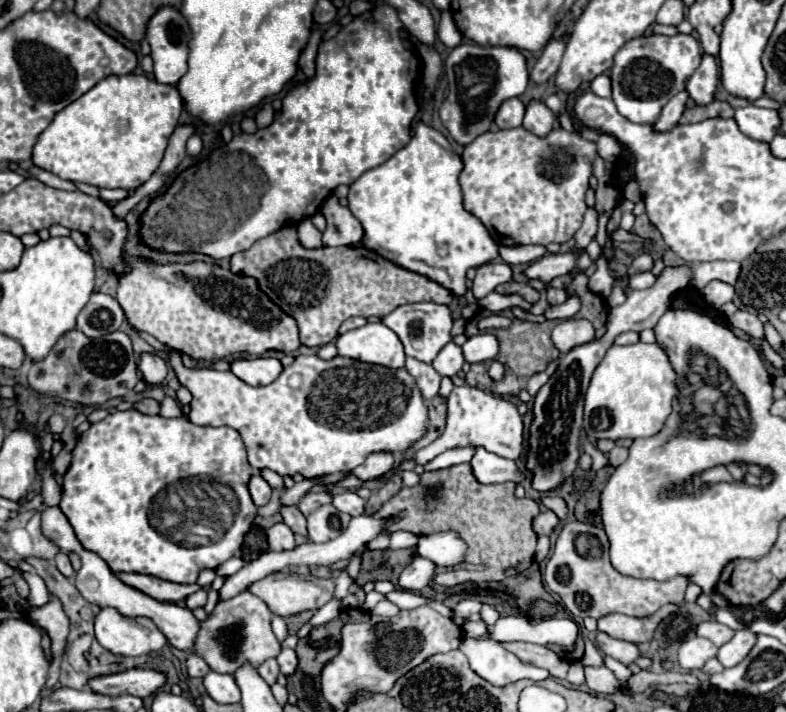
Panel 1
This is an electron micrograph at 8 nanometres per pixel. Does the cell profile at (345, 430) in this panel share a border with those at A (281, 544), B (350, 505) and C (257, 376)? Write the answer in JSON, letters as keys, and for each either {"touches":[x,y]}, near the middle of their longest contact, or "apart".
{"A":"apart","B":"apart","C":{"touches":[254,385]}}

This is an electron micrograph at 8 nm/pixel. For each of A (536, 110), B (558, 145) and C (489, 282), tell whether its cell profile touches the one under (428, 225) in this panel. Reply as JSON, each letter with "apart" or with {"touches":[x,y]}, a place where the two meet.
{"A":"apart","B":{"touches":[470,211]},"C":{"touches":[483,263]}}

